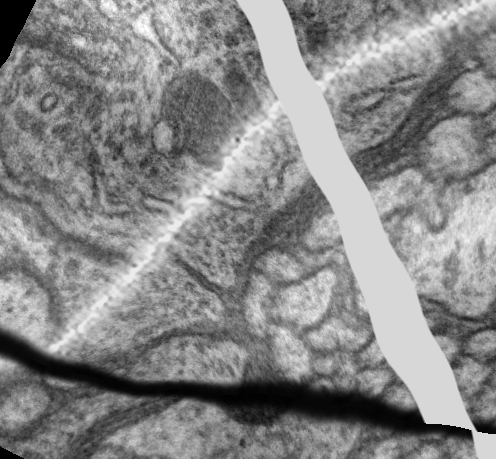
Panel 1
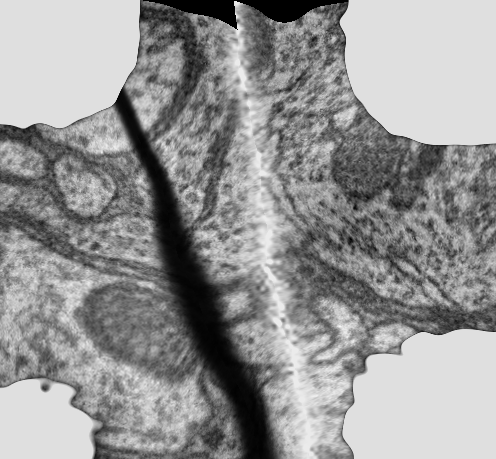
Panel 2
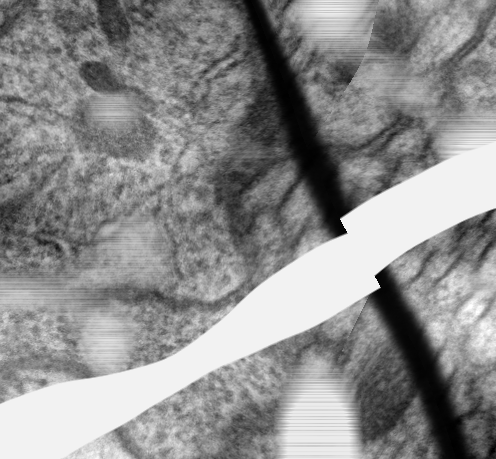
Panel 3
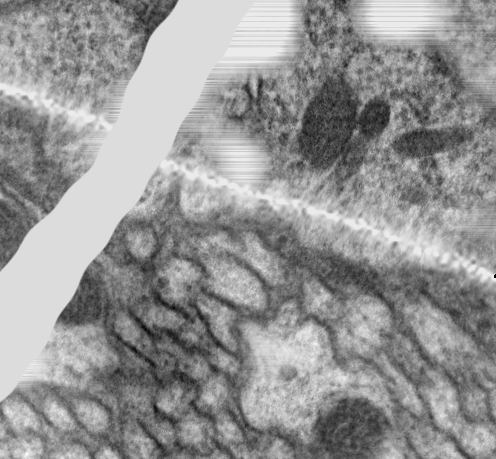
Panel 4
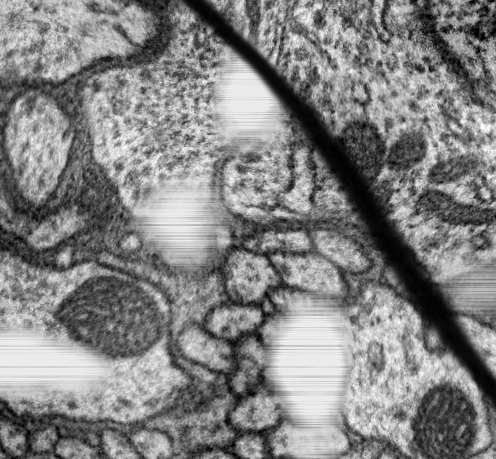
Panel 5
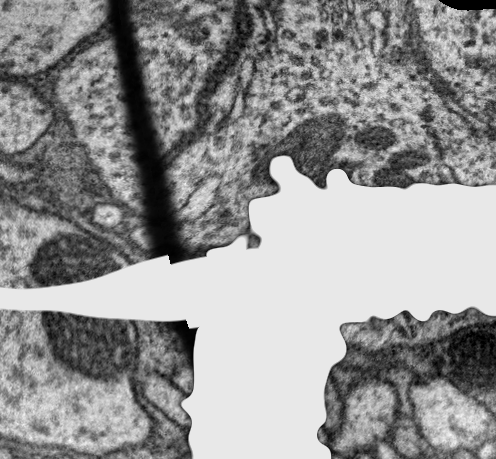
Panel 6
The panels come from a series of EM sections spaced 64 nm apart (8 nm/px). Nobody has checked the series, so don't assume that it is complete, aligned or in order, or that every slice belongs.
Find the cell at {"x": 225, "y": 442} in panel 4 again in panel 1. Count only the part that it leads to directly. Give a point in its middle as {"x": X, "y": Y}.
{"x": 485, "y": 345}

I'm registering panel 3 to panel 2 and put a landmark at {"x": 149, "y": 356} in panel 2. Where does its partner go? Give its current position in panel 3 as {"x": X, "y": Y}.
{"x": 406, "y": 387}

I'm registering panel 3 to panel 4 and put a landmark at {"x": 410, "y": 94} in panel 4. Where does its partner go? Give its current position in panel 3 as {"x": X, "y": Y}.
{"x": 68, "y": 37}

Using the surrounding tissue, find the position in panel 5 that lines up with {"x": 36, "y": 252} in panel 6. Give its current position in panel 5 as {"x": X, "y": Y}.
{"x": 68, "y": 301}

